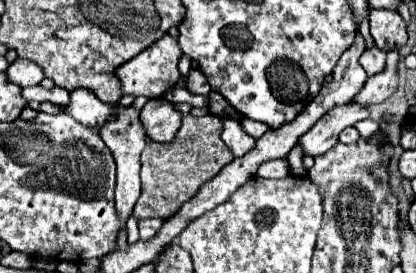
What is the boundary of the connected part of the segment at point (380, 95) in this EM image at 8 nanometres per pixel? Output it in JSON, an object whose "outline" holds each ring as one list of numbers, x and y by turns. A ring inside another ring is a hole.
{"outline":[[391,50,387,54,385,70,367,78,355,102,361,102,361,106,373,106,387,100,397,90,397,62,399,62,399,50]]}

